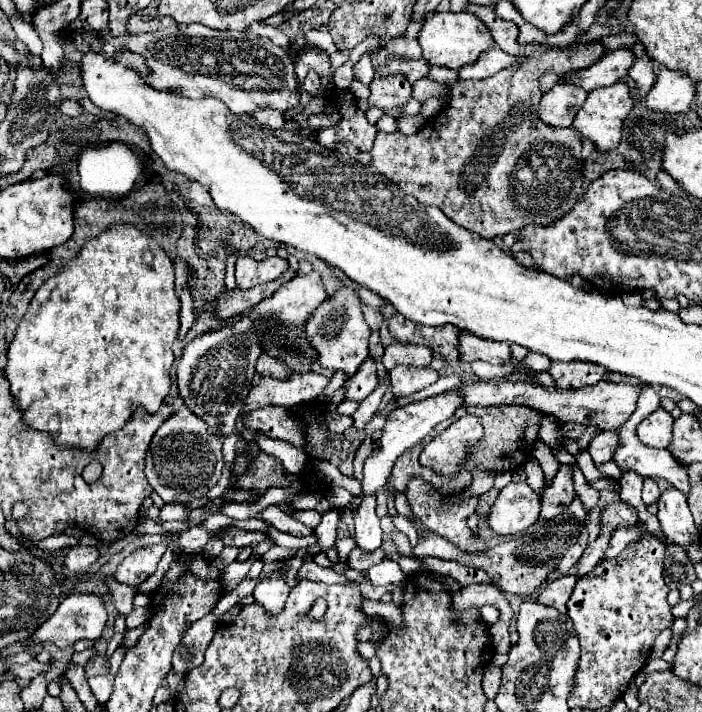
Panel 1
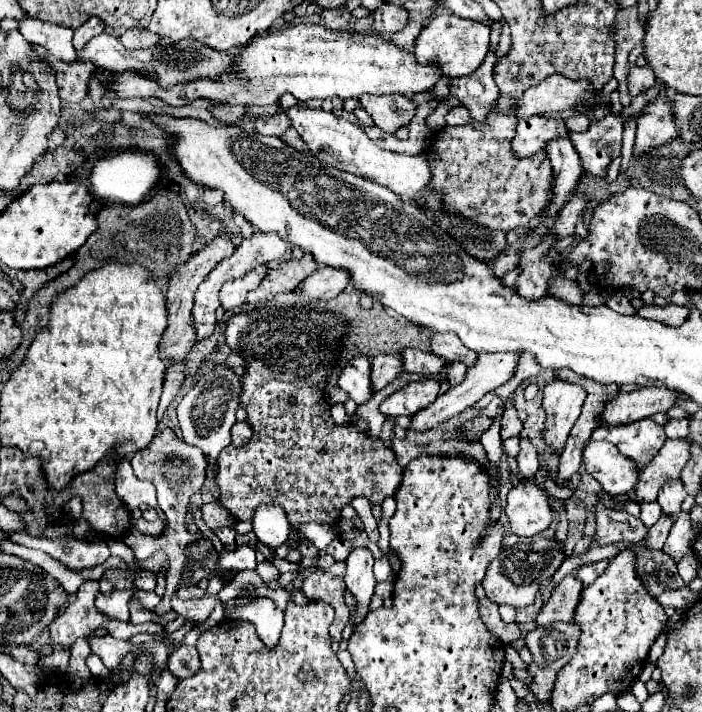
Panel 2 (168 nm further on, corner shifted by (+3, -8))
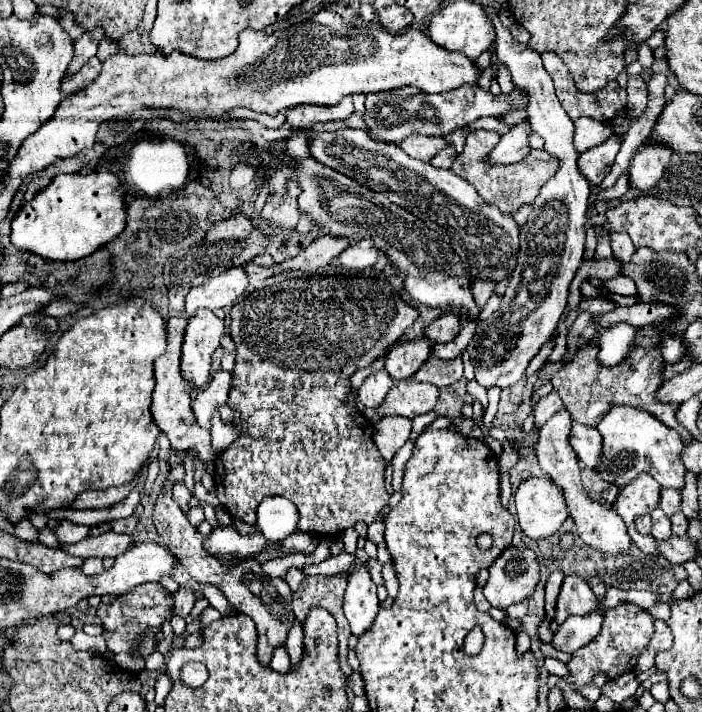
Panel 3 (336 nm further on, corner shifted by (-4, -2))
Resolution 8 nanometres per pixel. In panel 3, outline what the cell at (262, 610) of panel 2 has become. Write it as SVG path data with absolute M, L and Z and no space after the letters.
M284 647L276 649L276 653L272 655L270 667L272 667L276 673L288 673L288 671L290 671L290 659L288 659L288 653L286 653Z

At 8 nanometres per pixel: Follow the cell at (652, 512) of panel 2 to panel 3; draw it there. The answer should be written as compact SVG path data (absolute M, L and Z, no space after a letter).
M656 507L652 511L652 521L654 521L654 527L652 527L652 537L658 539L658 541L666 541L672 537L672 523L668 519L668 515Z

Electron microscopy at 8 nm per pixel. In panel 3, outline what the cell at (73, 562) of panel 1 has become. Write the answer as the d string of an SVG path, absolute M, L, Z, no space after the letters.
M108 531L100 537L86 537L76 545L64 545L62 549L70 555L88 559L88 557L118 557L120 553L124 553L130 545L134 543L132 535L126 533L114 533Z

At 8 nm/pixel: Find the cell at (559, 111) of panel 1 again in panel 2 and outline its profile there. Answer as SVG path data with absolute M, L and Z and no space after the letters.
M533 115L517 123L517 135L513 139L513 151L519 157L529 157L543 149L549 141L569 135L565 119L547 119Z

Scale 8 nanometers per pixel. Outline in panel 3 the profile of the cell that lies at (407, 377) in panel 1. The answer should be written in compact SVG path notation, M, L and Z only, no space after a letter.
M400 381L396 383L384 405L380 409L376 409L376 417L388 417L388 415L400 415L400 417L408 417L414 419L422 413L428 413L434 409L438 399L438 387L432 383L418 383L418 381Z

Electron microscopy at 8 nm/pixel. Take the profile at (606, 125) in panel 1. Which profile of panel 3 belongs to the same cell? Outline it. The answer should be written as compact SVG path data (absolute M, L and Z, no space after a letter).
M612 135L598 147L592 147L580 155L580 159L578 159L580 173L588 179L588 183L592 187L598 187L602 183L602 179L610 173L610 167L614 163L614 157L616 157L620 145L622 145L620 139Z

